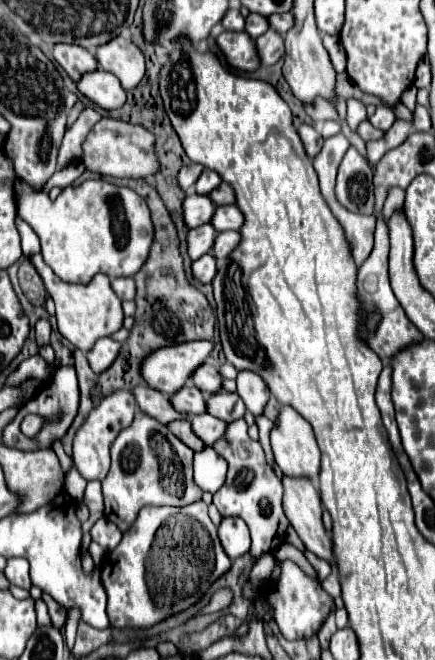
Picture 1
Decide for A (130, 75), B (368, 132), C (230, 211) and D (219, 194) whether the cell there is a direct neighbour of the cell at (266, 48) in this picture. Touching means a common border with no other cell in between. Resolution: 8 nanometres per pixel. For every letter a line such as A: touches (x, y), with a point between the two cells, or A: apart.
A: apart
B: apart
C: apart
D: apart

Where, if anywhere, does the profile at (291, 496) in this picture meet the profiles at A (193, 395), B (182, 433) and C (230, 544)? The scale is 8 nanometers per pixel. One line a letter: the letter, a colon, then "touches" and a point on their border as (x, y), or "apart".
A: apart
B: apart
C: apart

